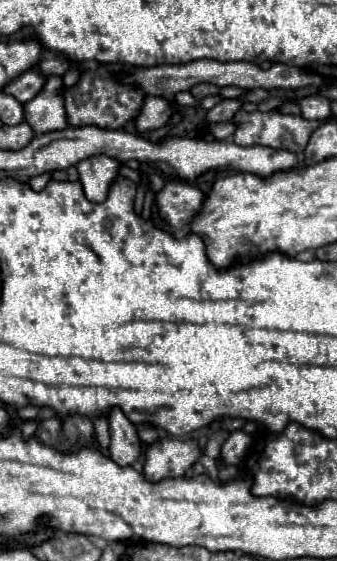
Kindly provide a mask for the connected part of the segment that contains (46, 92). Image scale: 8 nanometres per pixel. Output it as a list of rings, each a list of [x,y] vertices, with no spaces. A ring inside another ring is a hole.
[[[49,76],[43,90],[31,102],[23,104],[25,122],[33,128],[37,136],[51,132],[51,130],[67,128],[61,88],[63,88],[61,76]]]

